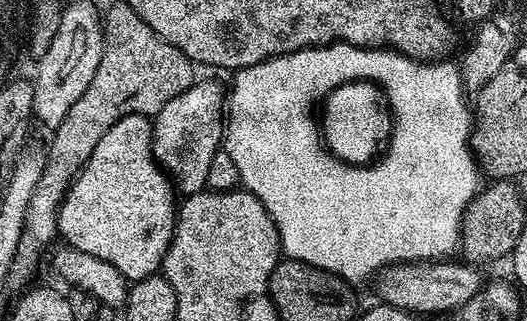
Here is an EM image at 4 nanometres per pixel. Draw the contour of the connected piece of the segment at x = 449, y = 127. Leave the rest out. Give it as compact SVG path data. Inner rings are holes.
M332 42L329 46L309 46L306 50L297 50L291 54L281 54L278 58L269 58L255 66L249 66L237 71L233 75L234 87L228 90L228 105L224 110L224 149L228 156L236 163L239 179L244 180L245 189L255 194L264 204L266 210L274 210L270 218L278 230L278 244L281 253L288 258L295 258L298 262L306 262L321 270L328 270L347 284L362 282L370 273L381 271L391 264L401 263L403 260L446 260L450 253L457 251L462 236L462 217L468 204L480 189L480 171L474 160L474 151L470 148L470 132L474 128L474 116L471 103L466 102L462 75L459 67L453 66L450 60L435 60L433 62L419 62L417 58L409 58L399 54L397 50L385 48L367 48L353 46L347 42ZM358 74L367 74L369 78L378 78L391 89L394 97L394 110L398 110L398 134L394 138L394 147L390 150L390 158L380 162L374 169L354 170L348 164L340 164L336 156L332 156L320 144L320 139L314 135L314 126L310 126L310 115L315 105L320 103L319 94L322 90L330 90L335 84L341 84L345 79L354 78Z

